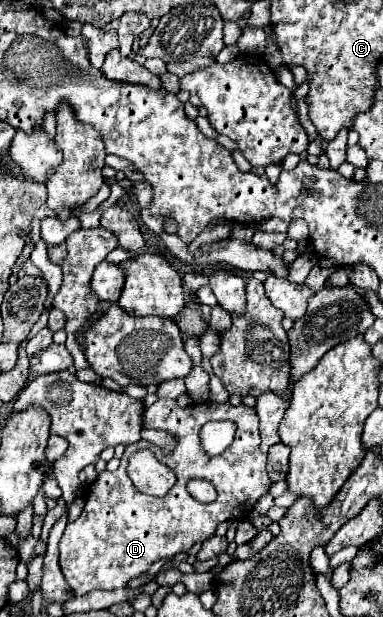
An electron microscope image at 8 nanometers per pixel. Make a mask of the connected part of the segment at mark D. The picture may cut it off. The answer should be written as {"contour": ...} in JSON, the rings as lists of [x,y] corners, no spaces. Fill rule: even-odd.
{"contour":[[[160,398],[158,402],[154,402],[152,406],[148,406],[144,410],[142,426],[144,428],[172,426],[172,432],[174,434],[180,434],[180,446],[170,456],[164,456],[156,444],[150,444],[150,442],[130,444],[130,446],[126,446],[126,452],[122,456],[120,468],[116,472],[108,472],[108,470],[100,472],[98,478],[90,484],[88,494],[86,494],[86,506],[84,506],[82,516],[76,520],[76,526],[66,526],[64,536],[60,540],[60,568],[62,568],[62,574],[64,574],[70,590],[74,592],[74,596],[84,596],[84,594],[88,594],[90,590],[96,590],[96,588],[100,588],[100,590],[126,588],[132,578],[144,576],[154,562],[172,558],[178,552],[188,552],[194,542],[202,542],[202,540],[210,538],[216,532],[216,526],[220,522],[224,522],[228,518],[238,518],[238,520],[248,518],[250,512],[252,512],[252,508],[254,508],[254,504],[256,504],[256,500],[268,492],[270,478],[268,478],[268,472],[266,472],[266,454],[260,452],[260,432],[258,432],[258,416],[256,416],[256,410],[246,408],[244,404],[242,406],[232,406],[228,402],[226,404],[202,402],[202,404],[190,404],[188,408],[180,408],[176,404],[176,400]],[[208,420],[232,420],[238,426],[236,438],[234,438],[232,446],[224,454],[220,454],[216,458],[206,456],[206,452],[200,448],[200,440],[198,440],[198,430]],[[138,448],[152,450],[154,456],[160,462],[168,464],[174,470],[174,474],[176,474],[178,480],[176,480],[176,484],[172,486],[172,490],[166,496],[154,498],[154,496],[142,494],[140,490],[136,490],[136,486],[128,478],[128,472],[126,472],[128,458]],[[194,478],[212,482],[216,486],[218,498],[214,502],[210,502],[210,504],[202,504],[202,502],[194,500],[190,496],[190,492],[186,490],[188,480],[194,480]]]}

